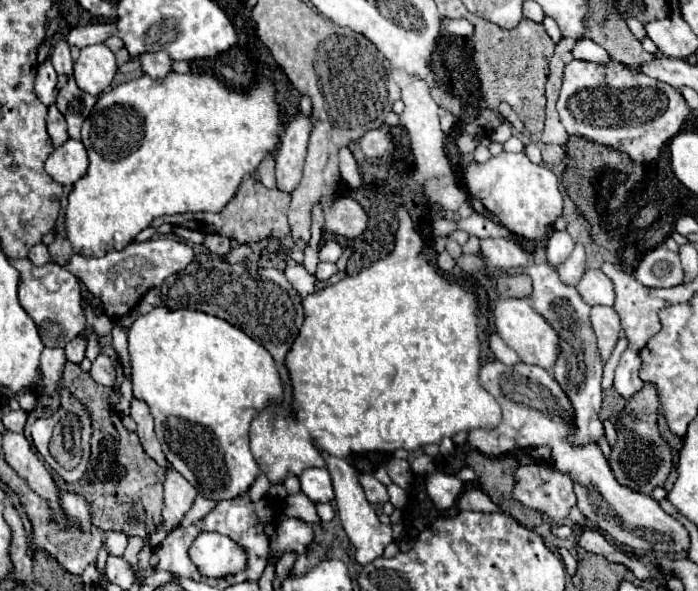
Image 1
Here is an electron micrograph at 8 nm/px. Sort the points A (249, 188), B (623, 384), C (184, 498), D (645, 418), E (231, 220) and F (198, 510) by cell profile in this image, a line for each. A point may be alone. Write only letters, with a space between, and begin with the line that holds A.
A E
B
C
D
F

